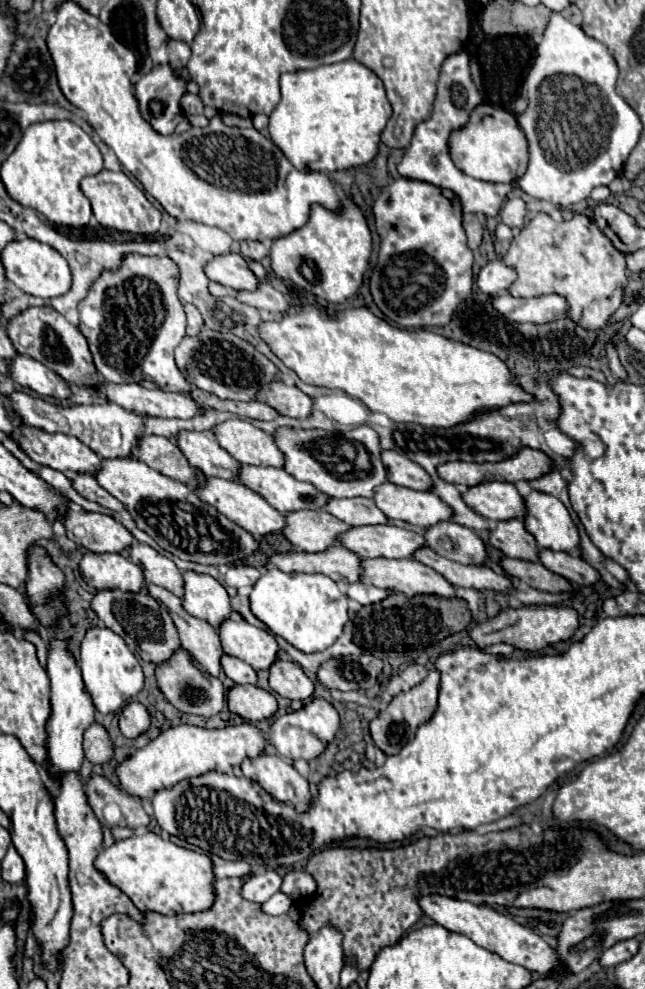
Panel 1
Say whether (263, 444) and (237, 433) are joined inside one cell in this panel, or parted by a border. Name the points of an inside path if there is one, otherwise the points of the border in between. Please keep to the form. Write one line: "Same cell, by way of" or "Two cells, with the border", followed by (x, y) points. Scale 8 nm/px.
Same cell, by way of (249, 438)

